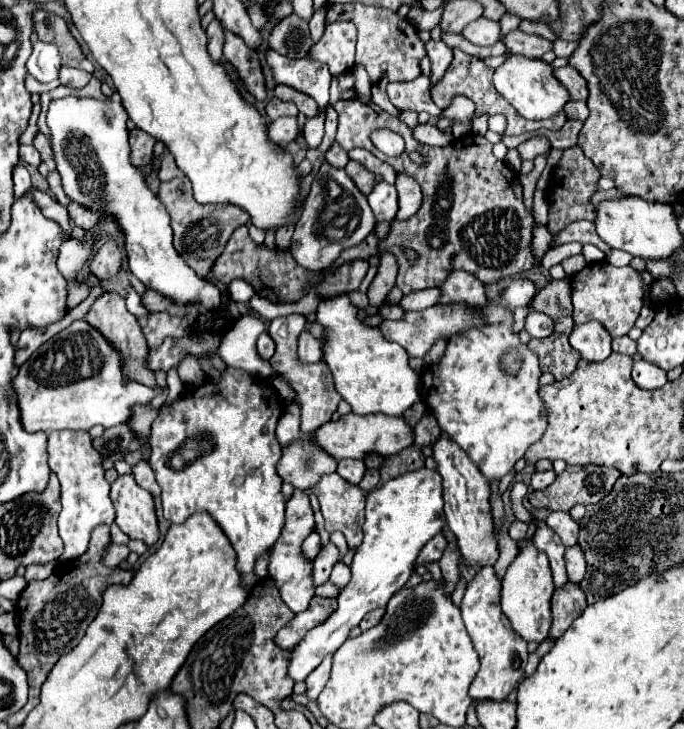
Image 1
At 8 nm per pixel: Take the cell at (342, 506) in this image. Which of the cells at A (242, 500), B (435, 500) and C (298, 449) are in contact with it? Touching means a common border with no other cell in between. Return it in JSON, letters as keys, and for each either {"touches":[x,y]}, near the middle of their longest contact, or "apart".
{"A":"apart","B":{"touches":[363,523]},"C":{"touches":[320,479]}}

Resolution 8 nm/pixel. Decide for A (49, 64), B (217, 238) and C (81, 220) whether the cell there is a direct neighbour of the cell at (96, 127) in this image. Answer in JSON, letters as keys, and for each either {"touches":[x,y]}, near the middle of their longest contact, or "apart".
{"A":"apart","B":{"touches":[172,239]},"C":{"touches":[86,207]}}

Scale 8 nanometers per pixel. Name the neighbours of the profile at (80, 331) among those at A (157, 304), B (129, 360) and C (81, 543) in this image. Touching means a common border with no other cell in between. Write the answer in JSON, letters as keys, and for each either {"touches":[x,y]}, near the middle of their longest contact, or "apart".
{"A":"apart","B":{"touches":[120,356]},"C":{"touches":[68,429]}}

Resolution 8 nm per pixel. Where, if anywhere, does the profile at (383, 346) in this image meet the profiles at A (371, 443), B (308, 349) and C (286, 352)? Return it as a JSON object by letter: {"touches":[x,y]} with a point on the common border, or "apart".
{"A":{"touches":[377,413]},"B":{"touches":[320,350]},"C":{"touches":[332,379]}}

